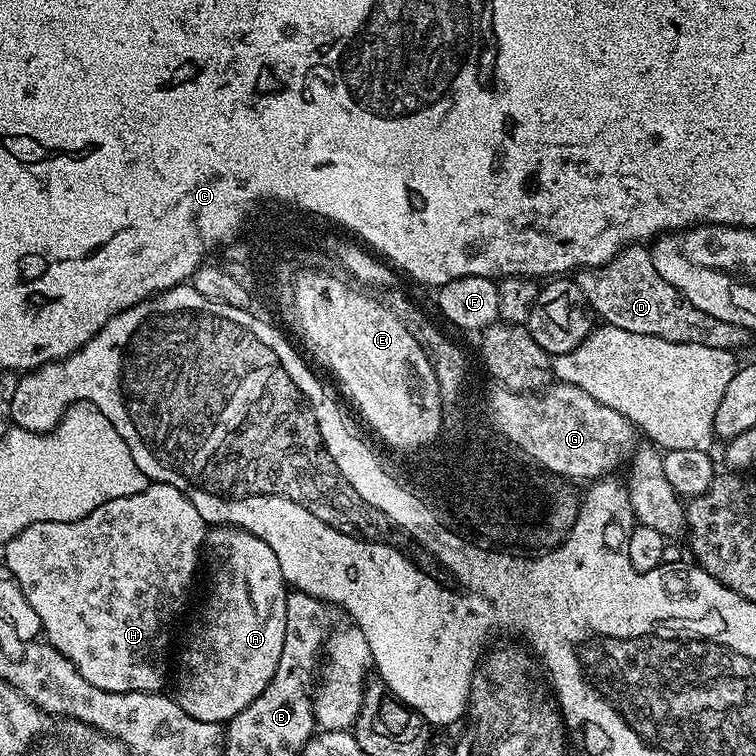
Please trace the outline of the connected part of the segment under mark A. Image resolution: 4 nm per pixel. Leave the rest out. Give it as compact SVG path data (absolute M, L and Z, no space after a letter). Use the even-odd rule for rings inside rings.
M235 526L209 527L206 532L202 556L206 561L206 568L208 564L208 597L205 598L204 605L201 606L200 613L197 614L196 621L192 624L188 645L180 652L180 669L177 672L175 669L174 672L174 680L176 676L174 698L182 706L182 710L186 710L186 714L190 714L190 718L223 725L225 722L233 720L242 710L246 710L246 706L250 706L250 702L254 702L254 698L258 698L258 694L262 694L262 690L266 690L270 678L274 678L274 674L278 670L278 658L282 658L282 642L286 642L286 602L290 585L284 579L282 566L278 566L278 558L274 555L274 550L270 550L270 546L266 542L262 542L262 538L250 534L245 528Z

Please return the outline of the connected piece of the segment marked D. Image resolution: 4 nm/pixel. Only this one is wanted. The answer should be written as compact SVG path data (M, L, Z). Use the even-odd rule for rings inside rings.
M643 243L629 244L614 260L606 262L601 268L586 268L575 273L576 285L587 298L589 307L600 319L619 329L634 334L664 338L679 344L697 344L736 350L750 338L747 328L740 328L718 318L710 318L698 306L688 304L670 282L654 270L649 249Z

